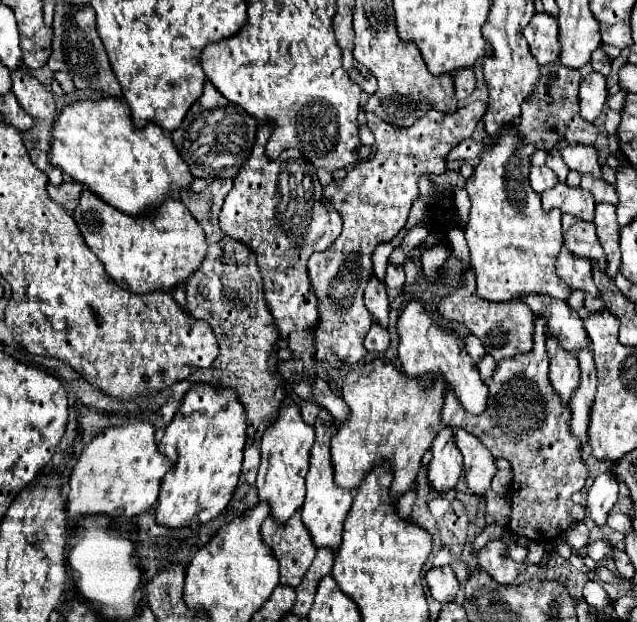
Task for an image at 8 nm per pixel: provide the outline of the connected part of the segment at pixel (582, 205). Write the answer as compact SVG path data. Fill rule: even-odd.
M558 183L554 189L542 193L542 207L548 211L558 207L562 213L570 213L578 219L592 221L594 219L594 199L590 191L578 187L568 187L566 183Z

